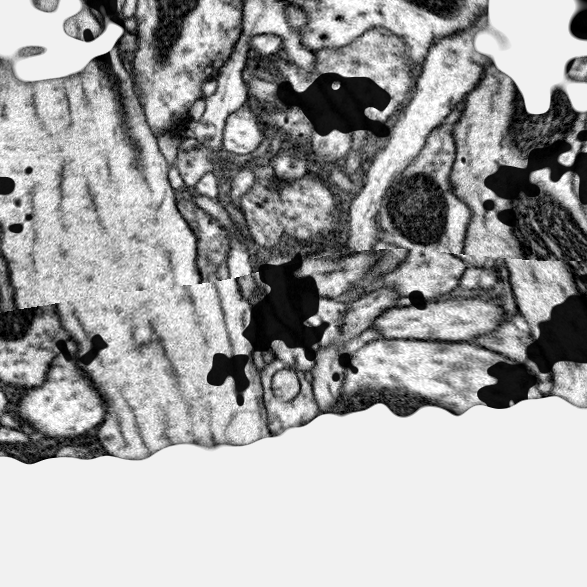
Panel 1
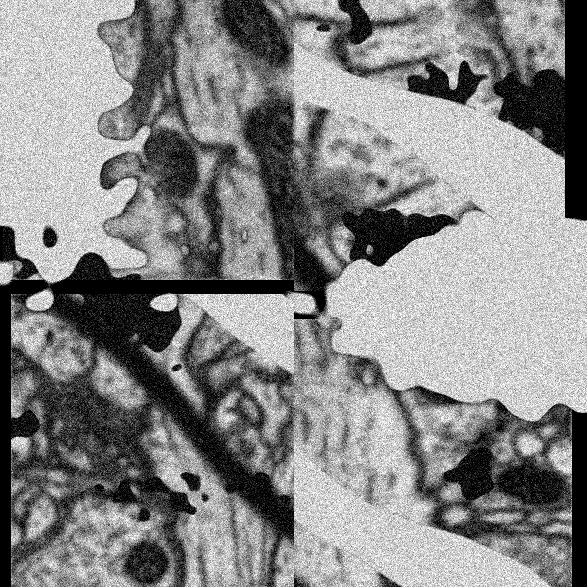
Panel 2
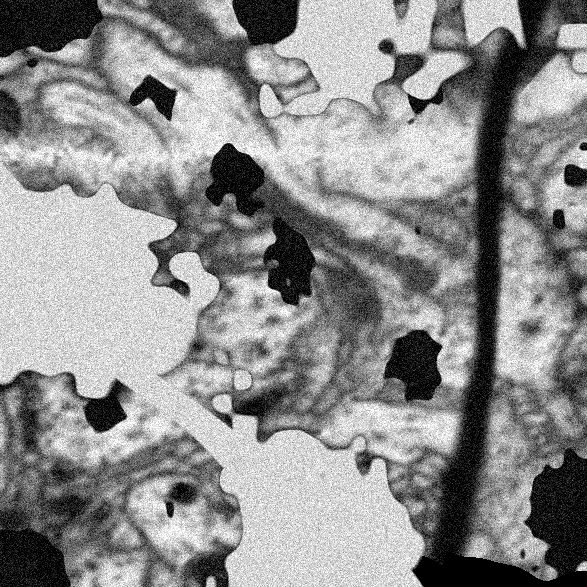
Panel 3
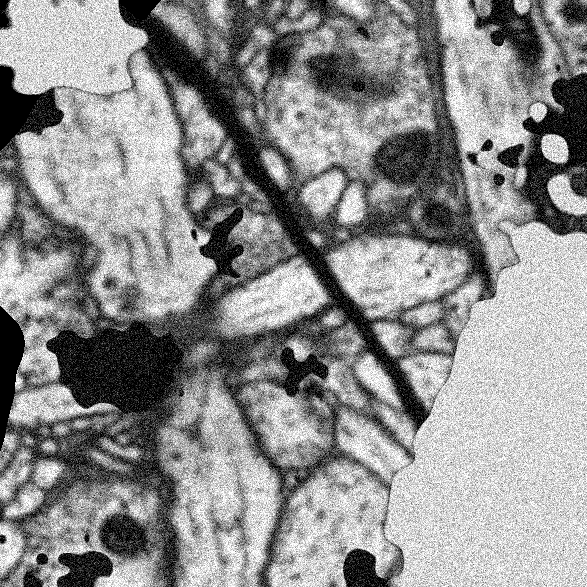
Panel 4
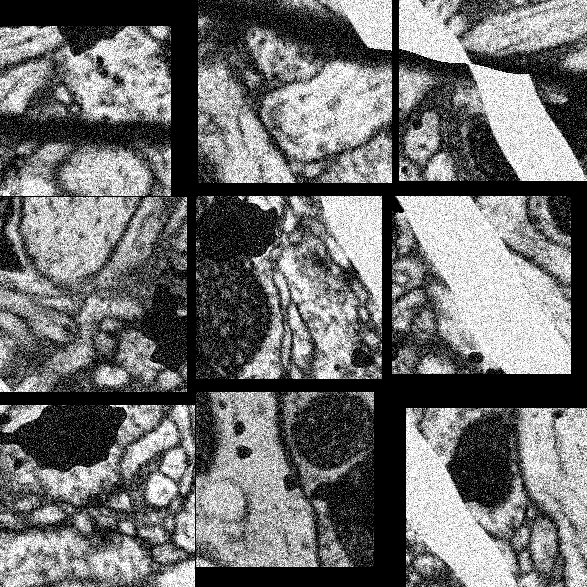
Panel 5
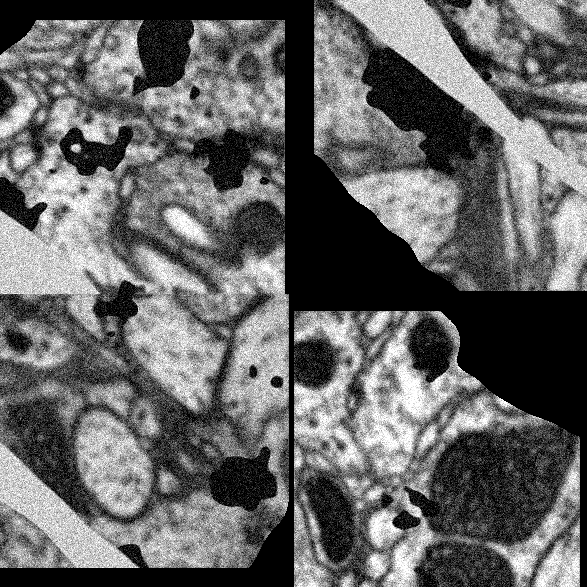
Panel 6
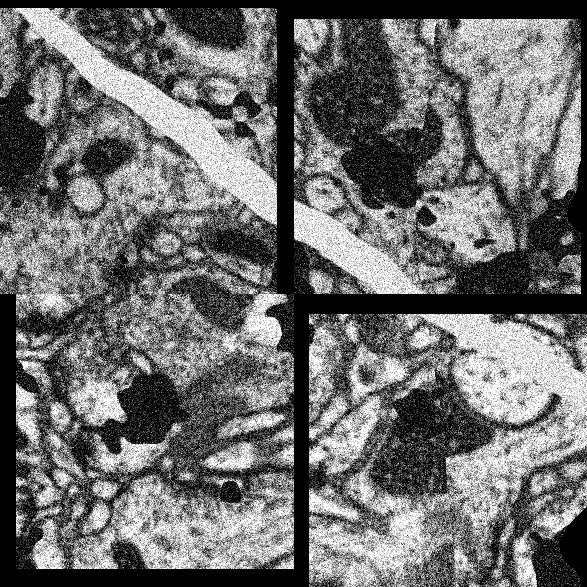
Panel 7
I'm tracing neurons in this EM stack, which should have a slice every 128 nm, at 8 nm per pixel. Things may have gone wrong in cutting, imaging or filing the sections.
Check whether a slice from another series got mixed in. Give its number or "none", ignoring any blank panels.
3

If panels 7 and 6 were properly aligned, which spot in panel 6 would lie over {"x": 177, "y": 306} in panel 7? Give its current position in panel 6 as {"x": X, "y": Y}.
{"x": 199, "y": 199}

